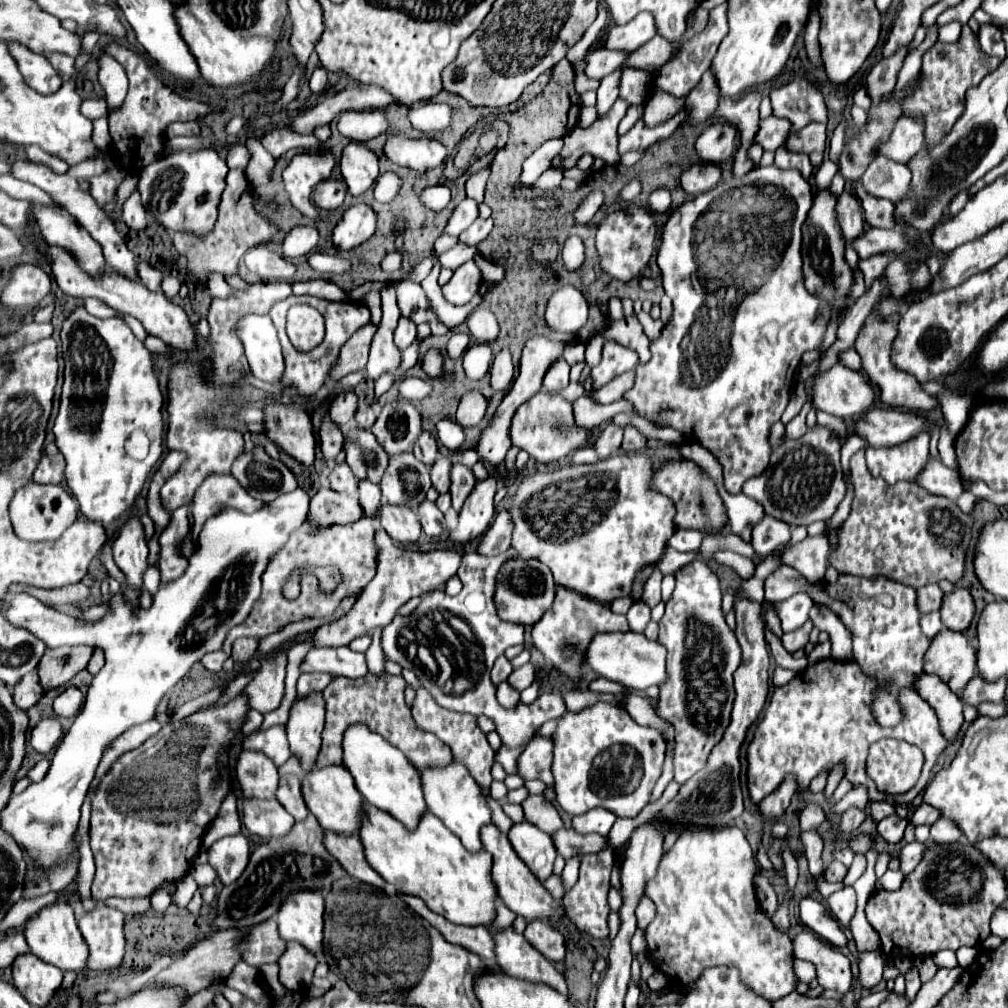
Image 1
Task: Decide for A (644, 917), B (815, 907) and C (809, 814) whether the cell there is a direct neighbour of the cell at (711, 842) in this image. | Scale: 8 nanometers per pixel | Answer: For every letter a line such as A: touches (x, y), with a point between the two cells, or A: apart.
A: touches (656, 909)
B: apart
C: apart

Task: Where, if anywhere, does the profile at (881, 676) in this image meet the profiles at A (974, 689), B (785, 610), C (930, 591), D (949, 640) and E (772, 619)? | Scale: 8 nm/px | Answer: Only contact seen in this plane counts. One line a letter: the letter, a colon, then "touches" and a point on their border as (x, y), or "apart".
A: apart
B: touches (798, 593)
C: touches (917, 602)
D: touches (924, 654)
E: touches (771, 601)

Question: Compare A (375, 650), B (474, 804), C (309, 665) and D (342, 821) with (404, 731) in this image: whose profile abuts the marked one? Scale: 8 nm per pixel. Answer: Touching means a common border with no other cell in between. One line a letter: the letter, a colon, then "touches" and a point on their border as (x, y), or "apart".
A: touches (376, 675)
B: touches (435, 766)
C: touches (351, 678)
D: touches (329, 766)

